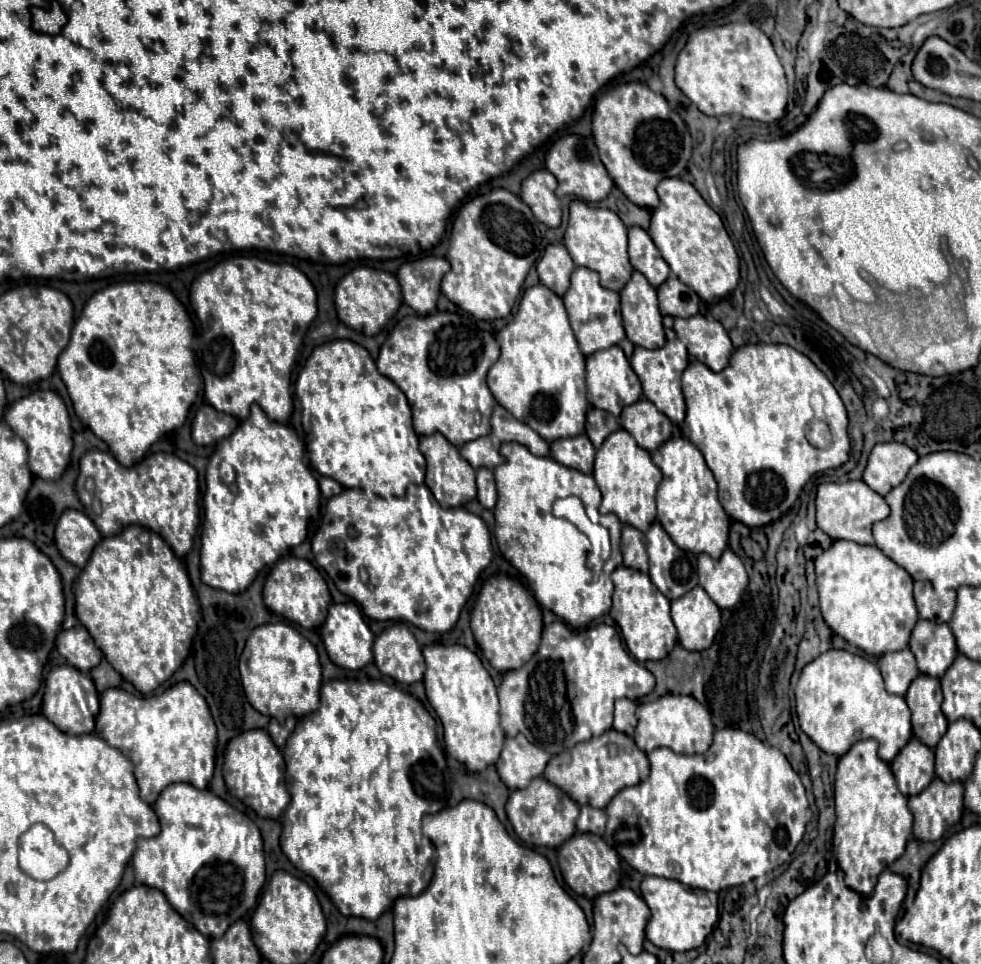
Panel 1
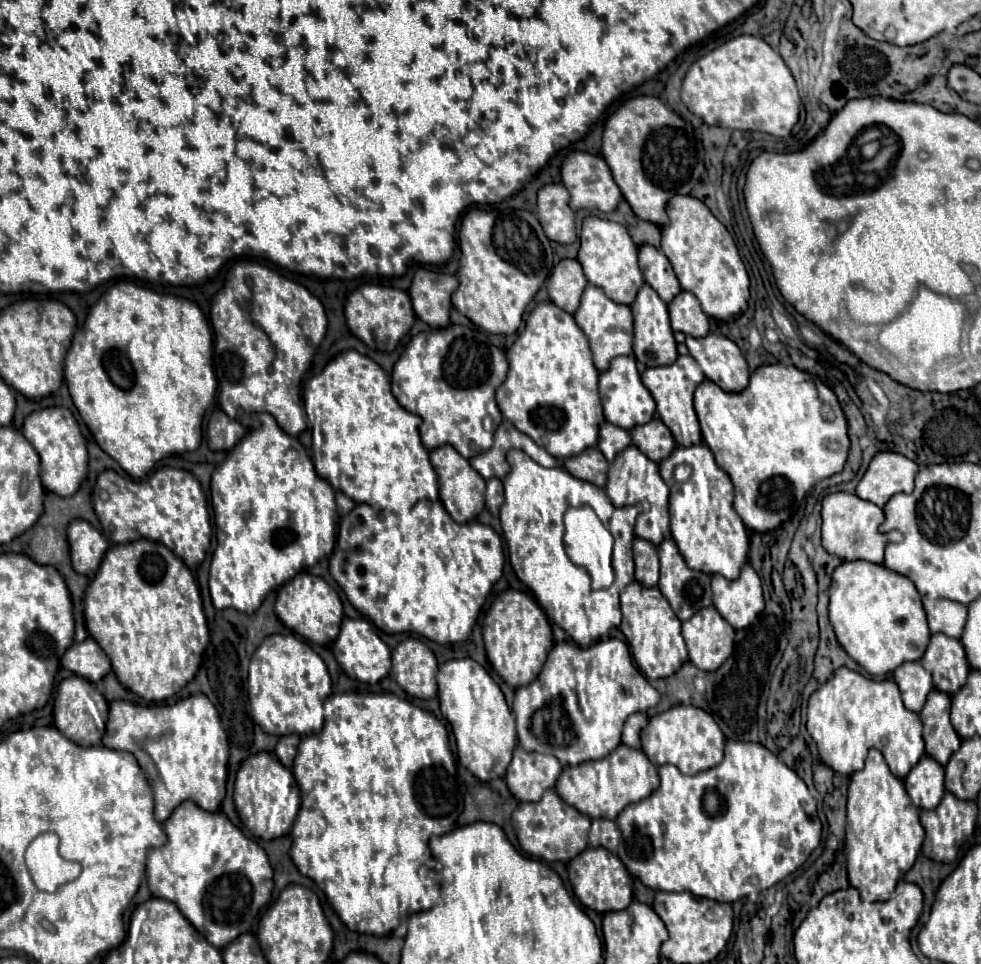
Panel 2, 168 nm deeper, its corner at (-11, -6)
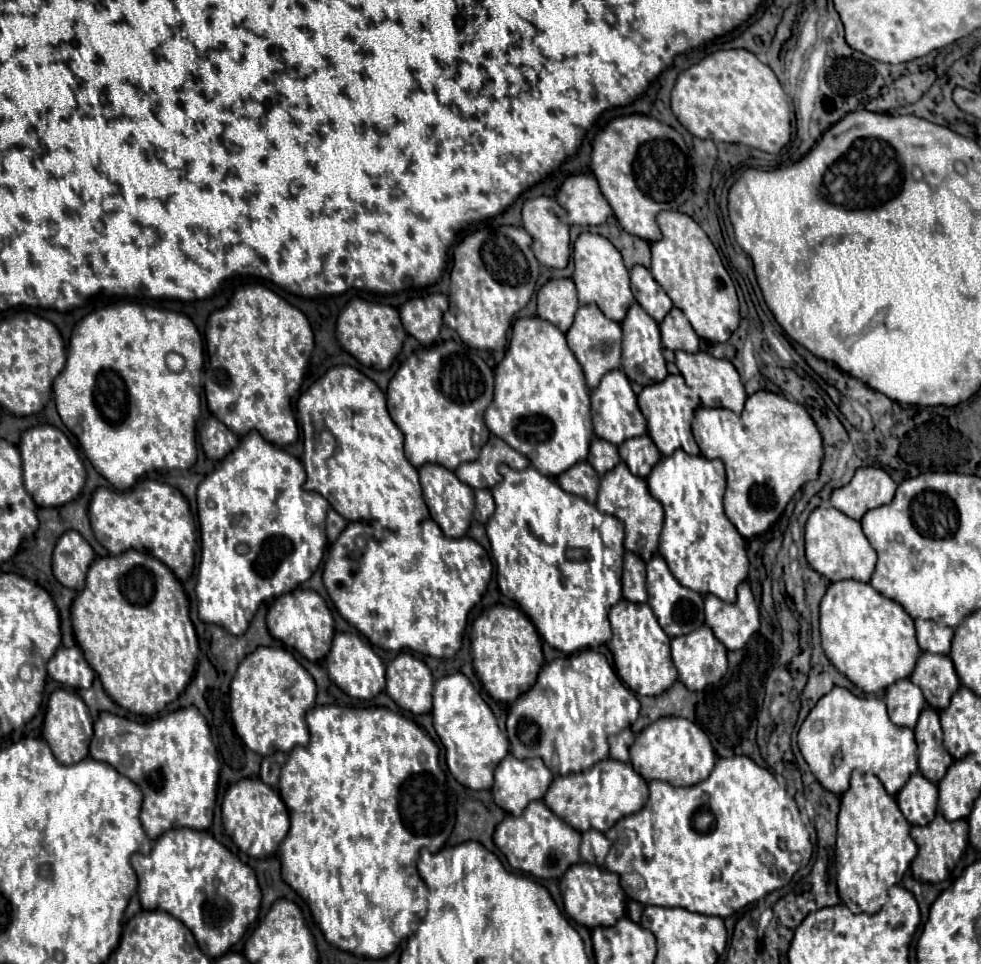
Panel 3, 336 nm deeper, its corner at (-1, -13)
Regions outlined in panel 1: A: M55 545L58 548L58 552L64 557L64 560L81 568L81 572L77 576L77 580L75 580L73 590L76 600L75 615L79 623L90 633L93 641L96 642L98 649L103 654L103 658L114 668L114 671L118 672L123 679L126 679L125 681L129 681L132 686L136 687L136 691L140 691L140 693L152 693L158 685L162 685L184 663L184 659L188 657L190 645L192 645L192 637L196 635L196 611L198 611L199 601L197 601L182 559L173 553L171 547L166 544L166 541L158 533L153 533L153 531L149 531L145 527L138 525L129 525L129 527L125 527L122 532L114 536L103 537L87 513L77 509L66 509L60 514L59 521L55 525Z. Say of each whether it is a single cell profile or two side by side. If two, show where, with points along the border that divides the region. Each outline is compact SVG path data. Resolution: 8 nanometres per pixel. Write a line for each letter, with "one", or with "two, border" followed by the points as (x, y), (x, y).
A: two, border (103, 537), (94, 546), (86, 564), (81, 568)

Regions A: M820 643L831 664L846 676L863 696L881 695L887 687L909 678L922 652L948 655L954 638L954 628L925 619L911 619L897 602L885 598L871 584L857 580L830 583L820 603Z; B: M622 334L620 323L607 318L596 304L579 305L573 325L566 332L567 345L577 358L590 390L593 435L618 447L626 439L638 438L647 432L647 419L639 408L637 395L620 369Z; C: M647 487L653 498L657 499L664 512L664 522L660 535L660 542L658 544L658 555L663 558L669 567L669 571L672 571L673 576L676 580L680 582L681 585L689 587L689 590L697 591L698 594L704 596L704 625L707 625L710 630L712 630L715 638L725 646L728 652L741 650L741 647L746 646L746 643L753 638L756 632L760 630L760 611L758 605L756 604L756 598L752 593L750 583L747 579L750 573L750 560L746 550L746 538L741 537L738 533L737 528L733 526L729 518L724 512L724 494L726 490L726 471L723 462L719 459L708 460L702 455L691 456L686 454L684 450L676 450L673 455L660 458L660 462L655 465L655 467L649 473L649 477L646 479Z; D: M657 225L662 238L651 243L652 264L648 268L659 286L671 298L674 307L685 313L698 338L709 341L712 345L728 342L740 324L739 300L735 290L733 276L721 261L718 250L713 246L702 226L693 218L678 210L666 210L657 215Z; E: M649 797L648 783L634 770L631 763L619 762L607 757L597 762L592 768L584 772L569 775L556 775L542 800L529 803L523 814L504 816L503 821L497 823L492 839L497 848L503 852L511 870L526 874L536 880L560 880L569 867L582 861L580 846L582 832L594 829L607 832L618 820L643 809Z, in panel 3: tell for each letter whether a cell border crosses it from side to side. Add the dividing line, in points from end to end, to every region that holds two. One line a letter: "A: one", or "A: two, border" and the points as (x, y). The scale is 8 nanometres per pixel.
A: two, border (914, 619), (915, 637), (918, 647), (922, 651)
B: two, border (619, 369), (610, 370), (590, 391)
C: two, border (746, 580), (736, 589), (736, 597), (732, 603), (724, 601), (711, 593), (704, 597)
D: one
E: two, border (541, 800), (559, 817), (581, 833)

